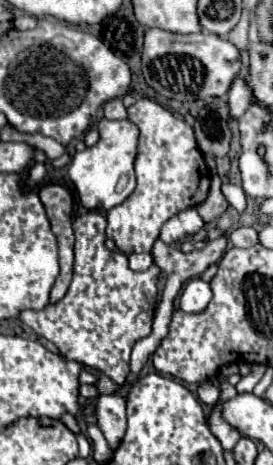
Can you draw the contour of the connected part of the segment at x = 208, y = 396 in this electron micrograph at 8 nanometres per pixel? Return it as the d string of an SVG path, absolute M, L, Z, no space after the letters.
M210 381L202 383L202 385L198 387L196 395L198 395L198 399L200 399L202 403L206 403L206 405L210 405L210 407L216 405L216 387L214 387Z

